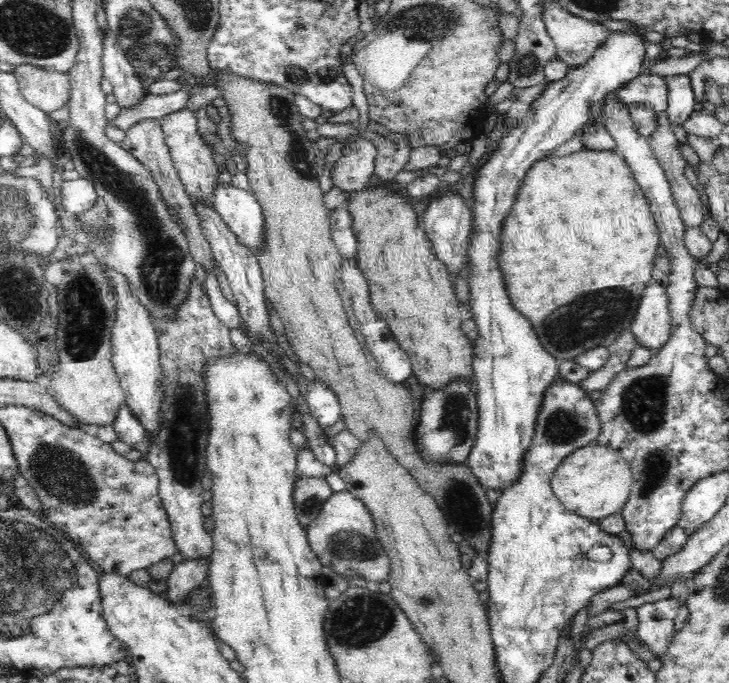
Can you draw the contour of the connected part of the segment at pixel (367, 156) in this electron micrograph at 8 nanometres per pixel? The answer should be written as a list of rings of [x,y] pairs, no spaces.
[[[367,138],[358,139],[332,166],[334,187],[346,194],[370,188],[377,157],[376,145]]]

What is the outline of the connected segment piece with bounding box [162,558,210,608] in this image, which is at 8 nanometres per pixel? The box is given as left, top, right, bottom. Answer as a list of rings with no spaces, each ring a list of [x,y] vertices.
[[[188,558],[178,563],[167,578],[167,593],[162,594],[169,603],[180,608],[188,594],[206,582],[210,560]]]

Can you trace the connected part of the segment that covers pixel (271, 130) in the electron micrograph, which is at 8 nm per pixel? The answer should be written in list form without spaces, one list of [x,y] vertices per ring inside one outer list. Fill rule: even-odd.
[[[213,71],[209,77],[211,82],[214,82],[216,88],[220,88],[222,91],[221,97],[224,98],[226,102],[226,108],[228,108],[230,113],[230,134],[234,141],[237,142],[247,142],[247,147],[245,148],[245,159],[246,159],[246,176],[250,181],[250,188],[252,189],[251,194],[257,198],[257,201],[261,204],[264,217],[264,242],[262,243],[261,251],[257,254],[257,259],[262,271],[262,276],[264,279],[264,290],[266,298],[268,298],[272,304],[272,307],[276,309],[279,314],[281,321],[283,322],[283,327],[285,330],[285,335],[287,340],[292,347],[292,350],[298,356],[301,362],[304,362],[312,368],[316,378],[324,382],[331,390],[336,394],[340,406],[342,406],[342,416],[344,416],[344,422],[346,422],[346,429],[348,429],[356,439],[359,439],[362,444],[368,442],[368,438],[371,435],[376,435],[378,438],[384,442],[387,450],[393,455],[395,460],[405,469],[408,473],[418,481],[420,487],[422,487],[433,499],[436,504],[442,508],[444,517],[446,518],[447,524],[451,528],[454,526],[456,528],[455,533],[460,533],[462,538],[466,539],[470,544],[474,540],[474,550],[473,552],[487,552],[490,543],[492,542],[492,526],[490,526],[490,518],[493,516],[494,507],[488,501],[485,489],[477,480],[477,478],[472,475],[470,466],[464,463],[430,463],[428,460],[422,460],[420,454],[416,452],[416,436],[415,430],[418,422],[414,418],[414,406],[412,406],[412,396],[411,392],[408,392],[408,388],[401,384],[395,384],[384,377],[381,370],[378,368],[376,359],[374,358],[372,351],[366,345],[364,335],[361,334],[359,321],[355,318],[355,312],[353,311],[353,300],[350,298],[348,292],[346,292],[342,279],[341,270],[343,268],[343,256],[338,252],[336,245],[334,244],[334,239],[331,235],[331,224],[329,221],[329,210],[324,205],[322,201],[323,192],[320,189],[320,176],[321,167],[318,166],[317,159],[320,158],[318,147],[316,147],[315,142],[306,137],[306,129],[302,125],[303,114],[298,111],[298,107],[294,105],[294,93],[290,90],[285,89],[283,86],[274,84],[274,82],[262,82],[254,81],[252,78],[241,77],[230,73],[228,71]]]

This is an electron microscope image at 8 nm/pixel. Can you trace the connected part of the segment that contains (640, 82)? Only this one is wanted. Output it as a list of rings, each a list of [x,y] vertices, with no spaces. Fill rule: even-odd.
[[[639,74],[628,84],[616,89],[604,106],[627,107],[631,103],[642,103],[655,112],[666,111],[668,106],[666,81],[658,75]]]

